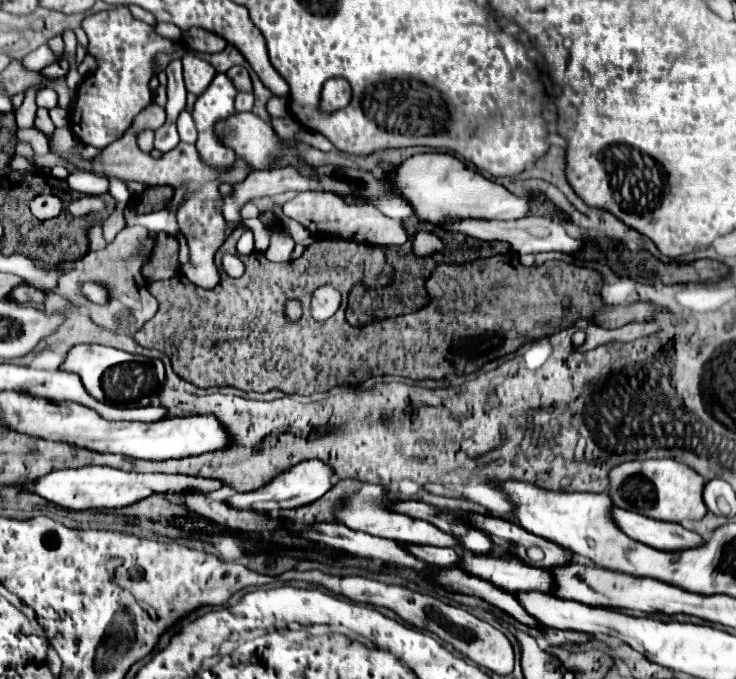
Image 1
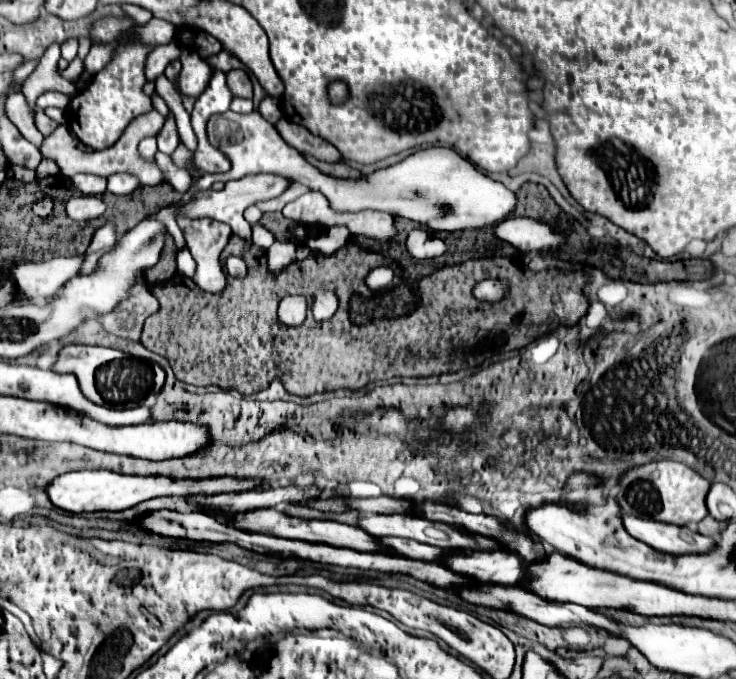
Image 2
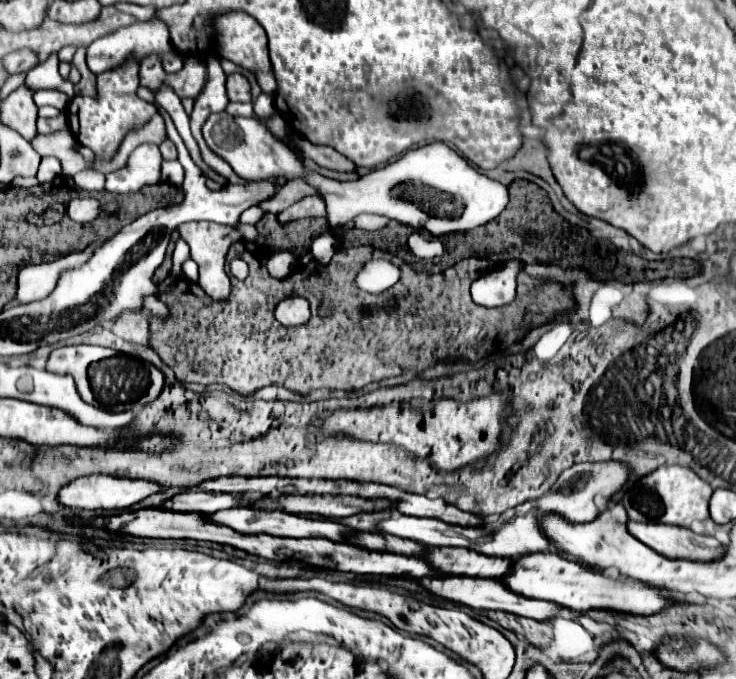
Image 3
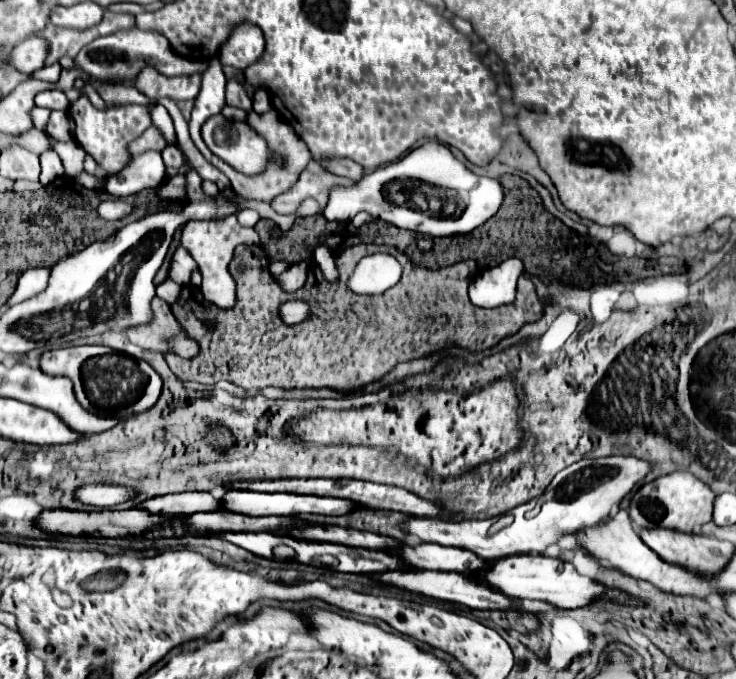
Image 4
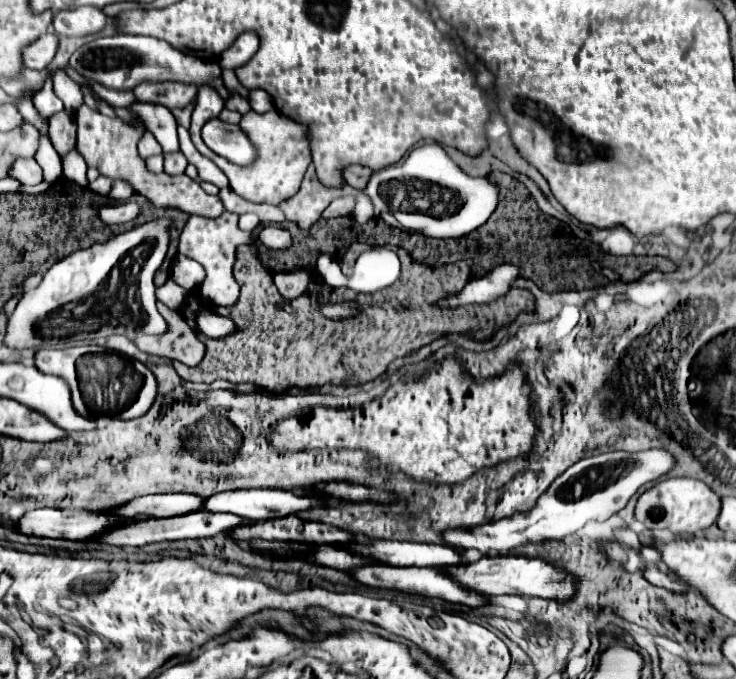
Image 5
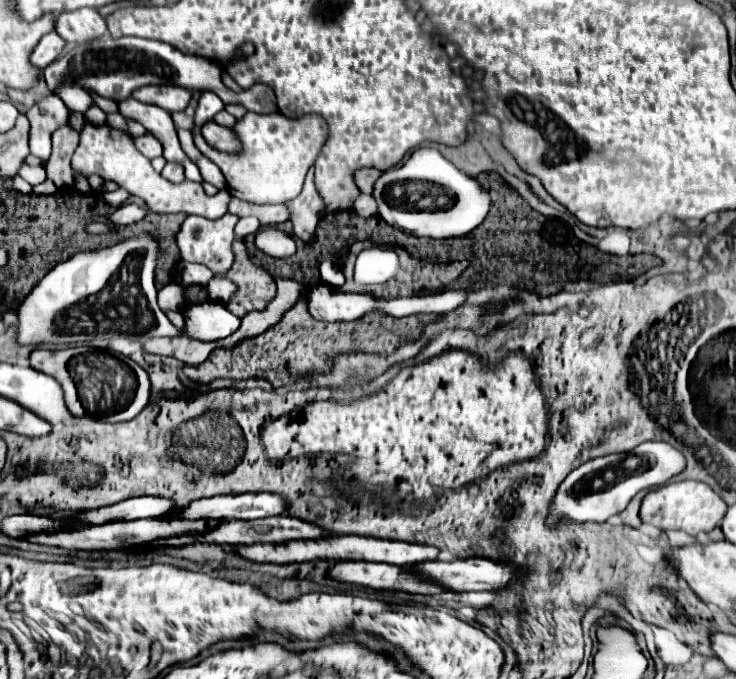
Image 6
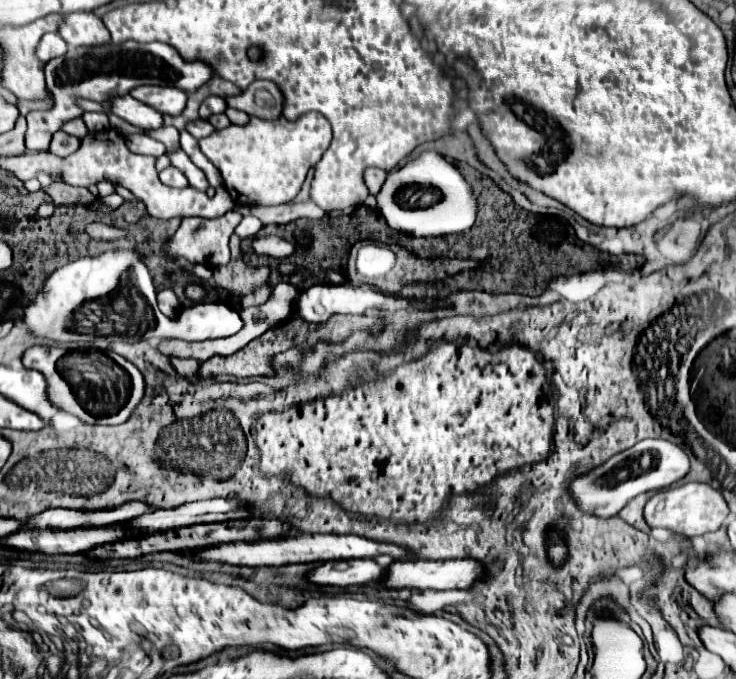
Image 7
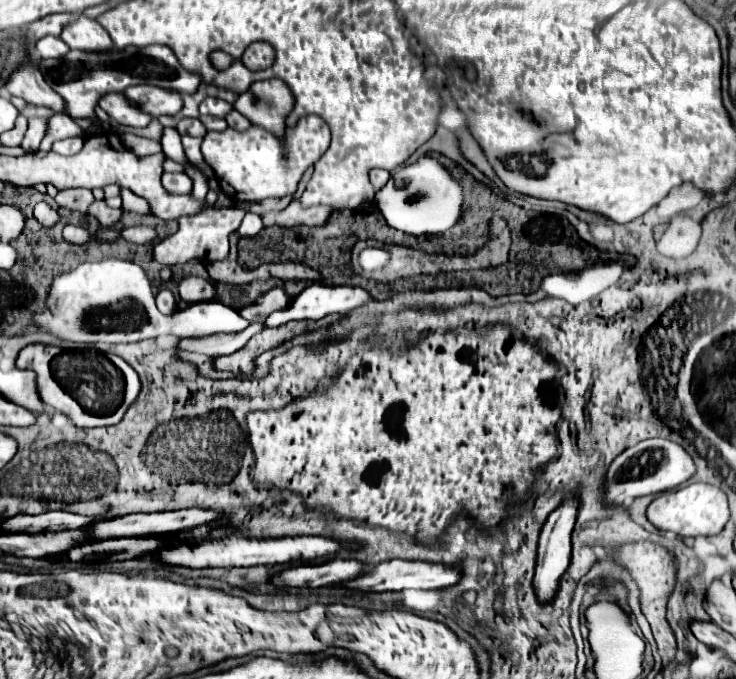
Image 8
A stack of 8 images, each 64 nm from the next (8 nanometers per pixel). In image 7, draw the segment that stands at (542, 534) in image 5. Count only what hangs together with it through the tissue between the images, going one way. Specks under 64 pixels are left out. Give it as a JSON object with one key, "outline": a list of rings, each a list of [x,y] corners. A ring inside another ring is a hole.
{"outline":[[[660,438],[642,440],[642,442],[634,444],[632,448],[612,456],[608,462],[600,464],[592,472],[582,474],[580,478],[574,478],[570,492],[576,500],[576,504],[584,512],[592,512],[596,516],[610,518],[610,516],[616,516],[634,496],[652,492],[652,490],[654,492],[664,490],[664,488],[672,486],[674,482],[682,480],[688,472],[690,472],[690,460],[680,446],[676,446],[668,440],[660,440]]]}

